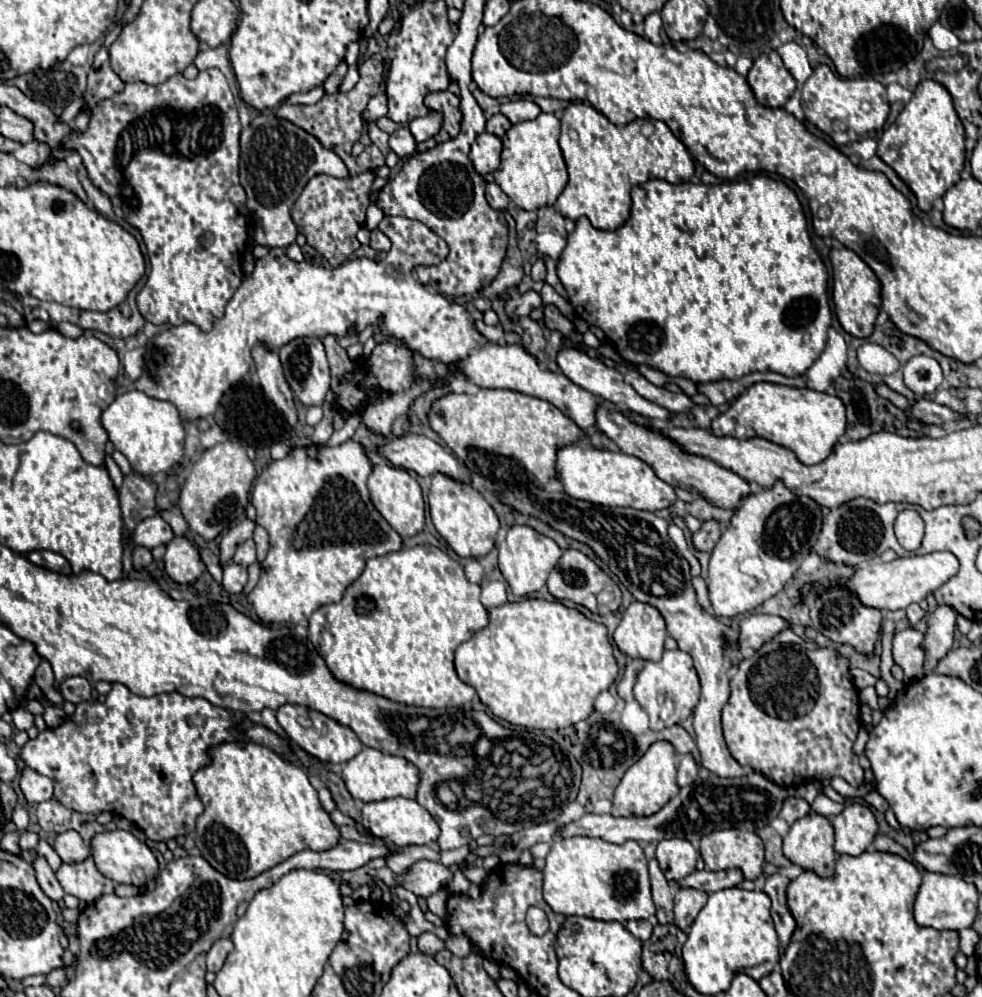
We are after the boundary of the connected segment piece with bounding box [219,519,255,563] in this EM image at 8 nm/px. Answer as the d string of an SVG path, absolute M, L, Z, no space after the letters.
M243 519L241 523L237 523L233 529L229 529L229 533L221 539L219 543L219 549L221 549L221 563L227 563L231 561L235 549L253 535L253 529L255 529L255 521L251 519Z

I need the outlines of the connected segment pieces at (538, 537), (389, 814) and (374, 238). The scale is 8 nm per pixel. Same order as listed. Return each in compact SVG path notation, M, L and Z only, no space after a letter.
M513 525L507 531L505 541L501 545L497 545L497 549L499 549L499 569L515 597L525 597L525 595L531 595L531 593L539 591L541 587L545 587L545 581L547 581L551 569L557 565L559 557L563 555L563 551L557 547L557 543L553 539L533 531L531 527L521 527L521 525Z
M393 797L383 801L373 801L363 805L363 825L367 821L367 829L373 837L383 839L387 845L395 847L407 847L407 845L433 845L439 837L439 825L437 821L423 809L417 801L405 799L405 797Z
M375 229L375 231L371 231L371 247L375 251L379 251L379 253L387 253L387 249L391 247L391 243L387 241L385 235L379 235L379 229Z

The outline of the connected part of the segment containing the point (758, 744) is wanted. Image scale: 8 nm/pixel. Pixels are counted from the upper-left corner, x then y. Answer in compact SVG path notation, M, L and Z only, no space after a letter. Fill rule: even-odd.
M775 641L765 643L753 657L745 659L743 663L739 663L737 673L731 677L731 697L729 697L727 705L723 707L723 735L725 735L725 743L727 743L729 751L731 751L731 755L735 757L735 761L739 761L743 767L751 767L753 771L761 773L763 777L767 777L769 781L773 781L779 787L801 785L801 783L813 781L813 779L831 779L835 775L843 777L849 785L859 787L861 781L863 781L863 769L859 765L857 755L851 751L859 727L861 727L859 693L857 693L857 689L853 685L853 679L849 675L849 661L847 661L847 657L843 657L835 647L803 649L803 647L797 647L797 645L781 645L781 643L775 643Z

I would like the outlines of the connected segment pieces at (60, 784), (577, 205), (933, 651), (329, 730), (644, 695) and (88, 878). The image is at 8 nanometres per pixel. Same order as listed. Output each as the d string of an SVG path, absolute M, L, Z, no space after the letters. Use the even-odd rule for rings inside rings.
M113 685L113 689L109 691L109 695L105 697L105 701L83 701L75 707L75 713L71 717L67 717L65 723L61 723L59 727L55 729L45 729L41 731L35 739L29 739L23 747L21 747L21 753L19 757L25 761L25 765L29 765L33 771L41 773L41 775L47 775L55 781L55 799L59 803L63 803L65 807L69 809L75 809L79 813L101 813L101 811L109 811L113 815L121 815L125 817L127 821L135 823L139 829L145 831L145 835L151 839L151 841L163 841L167 843L169 839L177 839L177 837L185 837L189 833L195 831L195 825L197 825L197 817L203 813L203 803L199 801L197 797L197 791L195 791L195 785L193 785L193 775L207 767L211 763L211 755L209 755L209 749L221 745L221 743L235 743L235 741L249 741L247 735L239 729L243 717L239 713L231 713L229 709L223 709L223 707L215 707L211 705L209 701L203 701L203 699L191 699L191 697L185 697L181 693L161 693L161 695L155 695L155 697L135 697L125 685Z
M572 102L561 121L559 146L563 151L567 169L569 169L569 183L557 199L557 209L563 217L577 221L579 217L587 217L593 227L597 229L617 229L621 227L631 209L629 191L633 185L645 183L649 179L665 179L669 183L685 183L693 177L693 159L687 153L685 145L671 133L671 129L659 119L635 119L627 125L613 125L609 119L593 109L587 102Z
M937 605L933 613L927 615L927 631L925 631L925 675L933 671L939 659L943 659L949 649L953 647L953 633L955 633L955 609L949 605Z
M283 705L277 711L277 721L289 735L291 743L295 743L295 747L303 749L305 753L309 753L311 757L315 757L327 765L347 763L363 749L363 743L357 739L357 735L349 727L339 725L337 721L333 721L317 711L309 711L307 707L301 707L301 705ZM303 719L309 723L303 723Z
M675 649L675 651L665 651L663 659L657 661L657 663L647 661L643 671L637 675L633 695L639 701L639 705L649 713L651 729L661 731L665 727L671 727L671 725L677 725L677 723L685 721L693 713L693 709L699 701L699 677L697 677L697 671L693 667L693 659L687 653ZM657 691L665 691L667 695L671 695L671 699L675 703L673 715L653 715L653 697L655 697Z
M91 857L83 863L73 863L73 865L61 863L55 877L61 883L65 893L75 895L77 899L81 899L85 903L93 903L107 893L115 893L113 881L103 877L95 869L95 863L91 861Z

